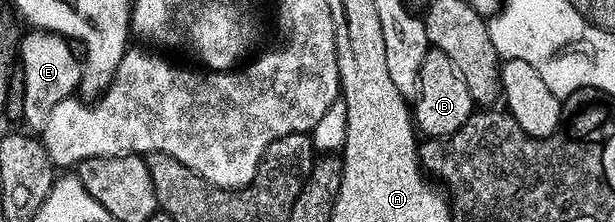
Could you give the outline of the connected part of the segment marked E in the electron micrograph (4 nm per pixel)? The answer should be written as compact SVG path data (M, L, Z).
M37 29L20 39L20 71L22 67L22 115L30 129L40 129L48 121L48 113L61 99L69 99L79 90L84 74L79 56L75 55L71 40L55 31Z

